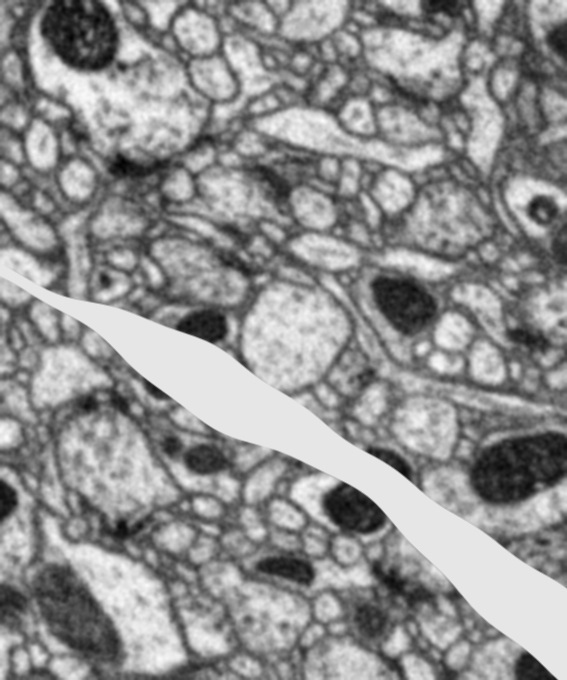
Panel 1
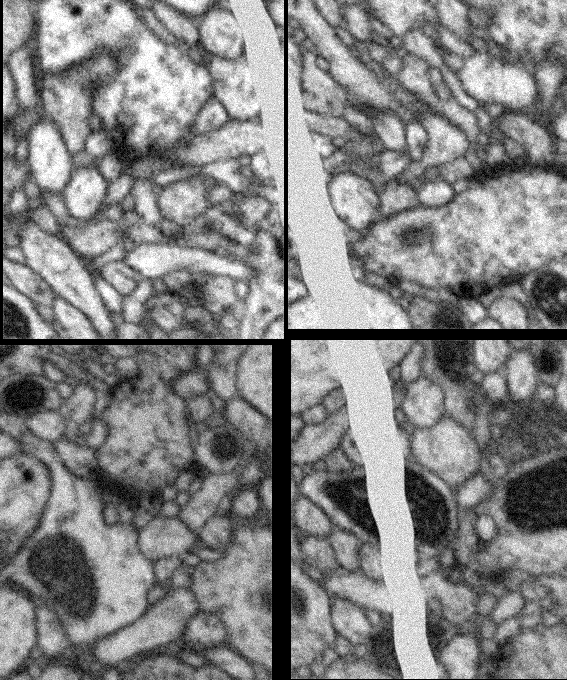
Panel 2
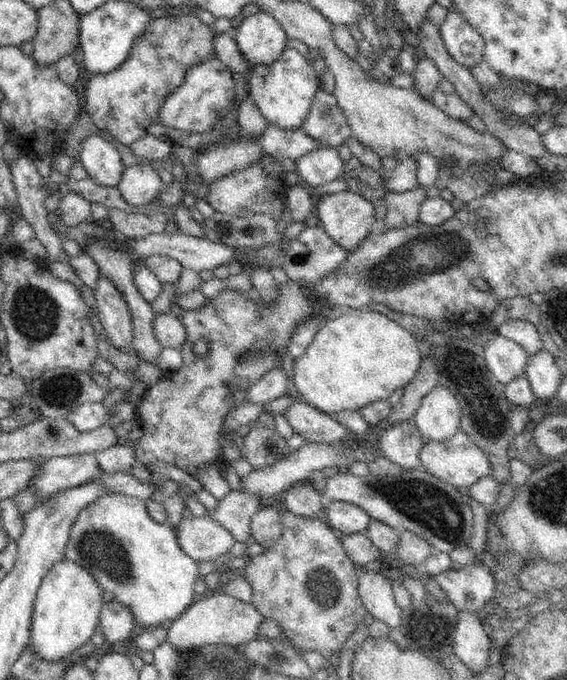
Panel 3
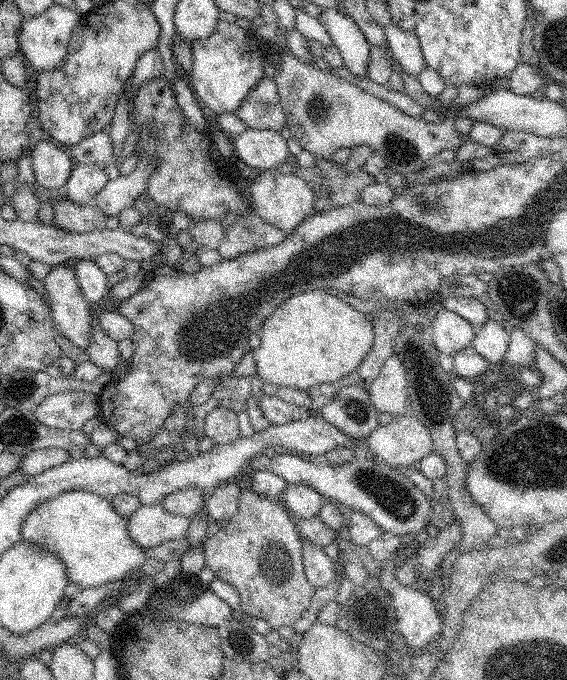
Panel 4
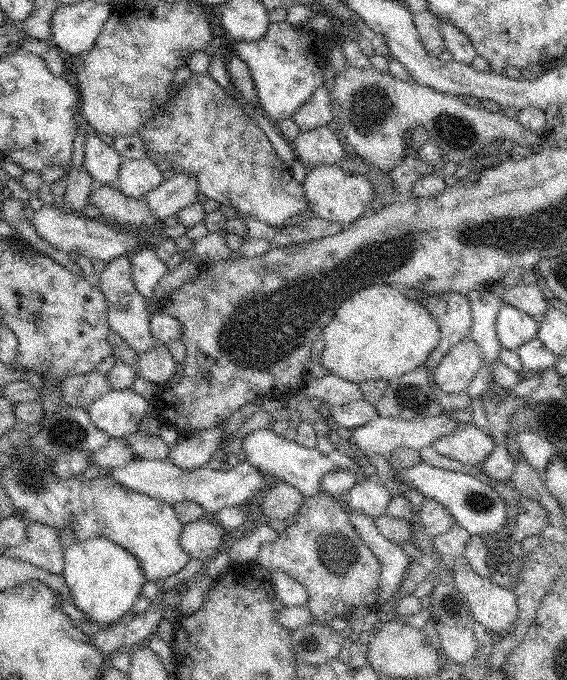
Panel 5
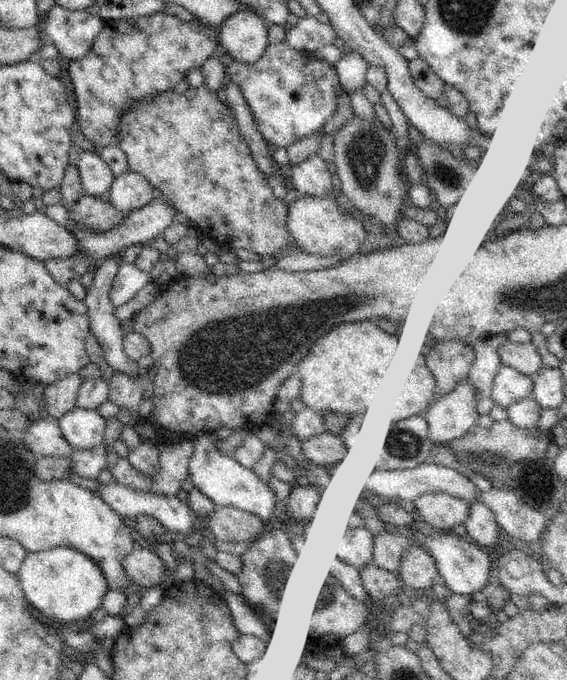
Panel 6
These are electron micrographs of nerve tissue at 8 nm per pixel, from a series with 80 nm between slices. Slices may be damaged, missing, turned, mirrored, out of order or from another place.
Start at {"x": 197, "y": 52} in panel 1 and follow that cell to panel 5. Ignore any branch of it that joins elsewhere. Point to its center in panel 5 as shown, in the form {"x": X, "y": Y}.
{"x": 246, "y": 19}

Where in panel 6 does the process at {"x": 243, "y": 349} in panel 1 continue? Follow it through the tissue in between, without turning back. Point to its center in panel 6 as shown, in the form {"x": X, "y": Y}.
{"x": 357, "y": 370}

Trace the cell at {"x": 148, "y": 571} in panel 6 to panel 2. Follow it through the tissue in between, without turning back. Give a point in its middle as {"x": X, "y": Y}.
{"x": 162, "y": 537}

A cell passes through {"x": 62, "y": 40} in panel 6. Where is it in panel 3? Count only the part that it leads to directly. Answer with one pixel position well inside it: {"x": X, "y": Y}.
{"x": 107, "y": 35}

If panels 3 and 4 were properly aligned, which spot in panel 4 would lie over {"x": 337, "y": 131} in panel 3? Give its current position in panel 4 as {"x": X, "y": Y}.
{"x": 277, "y": 115}

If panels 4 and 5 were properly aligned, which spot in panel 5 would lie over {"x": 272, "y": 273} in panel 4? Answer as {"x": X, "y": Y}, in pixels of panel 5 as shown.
{"x": 332, "y": 268}

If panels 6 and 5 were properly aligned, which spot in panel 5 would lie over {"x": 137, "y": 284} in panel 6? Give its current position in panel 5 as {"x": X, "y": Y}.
{"x": 156, "y": 268}

